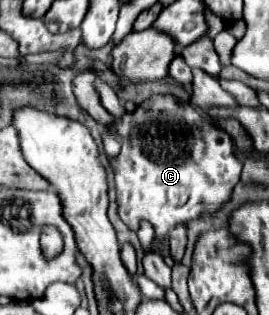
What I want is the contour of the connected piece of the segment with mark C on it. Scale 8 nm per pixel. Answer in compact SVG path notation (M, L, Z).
M173 99L189 115L187 121L155 119L147 125L131 123L125 139L127 151L121 151L119 157L109 161L115 173L117 213L121 221L131 231L139 231L141 221L149 221L157 243L167 239L177 225L223 209L231 199L243 169L241 161L233 155L231 137L211 125L205 117L195 115L187 101Z

